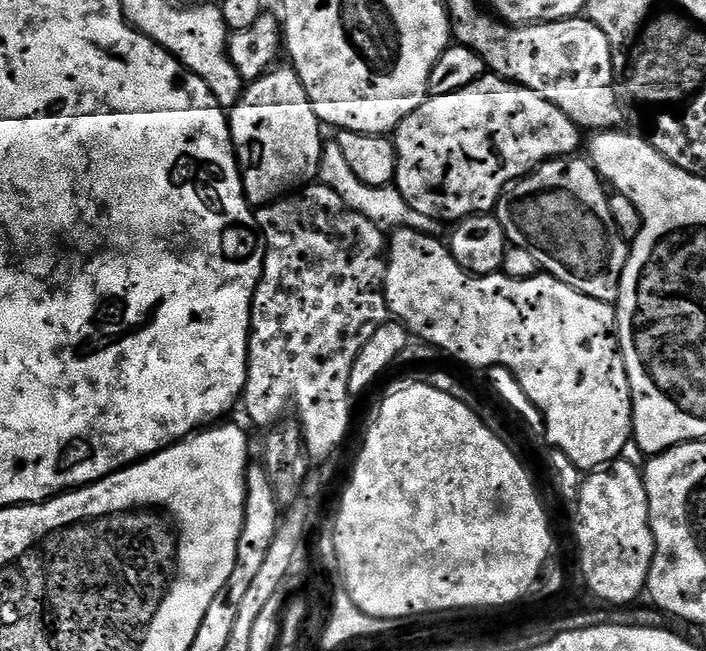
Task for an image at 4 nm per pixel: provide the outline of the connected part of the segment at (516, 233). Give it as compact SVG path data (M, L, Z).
M580 158L546 160L521 180L508 185L500 195L494 214L498 222L502 222L502 230L506 230L509 245L530 250L530 254L538 258L541 269L547 275L566 282L566 286L590 298L615 305L620 296L622 270L628 261L630 244L617 230L614 218L610 214L609 193L604 192L605 185L600 173L587 159L576 159Z

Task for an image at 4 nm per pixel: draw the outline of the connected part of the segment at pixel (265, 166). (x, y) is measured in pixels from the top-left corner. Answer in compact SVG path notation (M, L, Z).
M290 66L280 67L273 67L271 70L265 72L264 75L259 76L257 80L251 81L244 91L241 92L239 102L231 108L230 115L228 116L228 125L232 131L232 146L236 150L236 163L240 165L240 176L244 180L244 196L247 198L249 204L253 206L270 204L274 200L295 193L297 190L313 183L322 172L325 141L323 139L320 140L320 131L322 131L320 120L314 114L314 106L310 106L310 98L306 94L306 90L302 86L302 82L298 78L296 71Z

